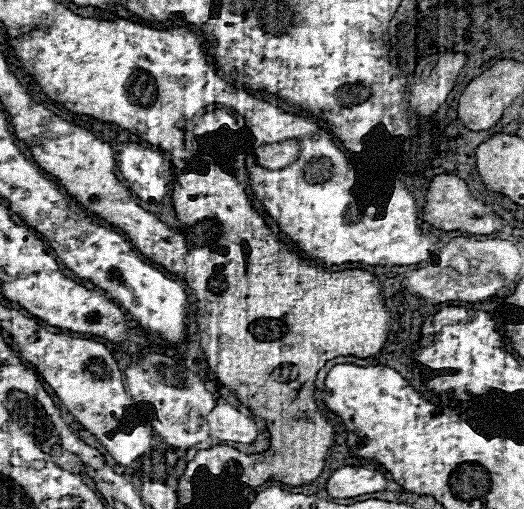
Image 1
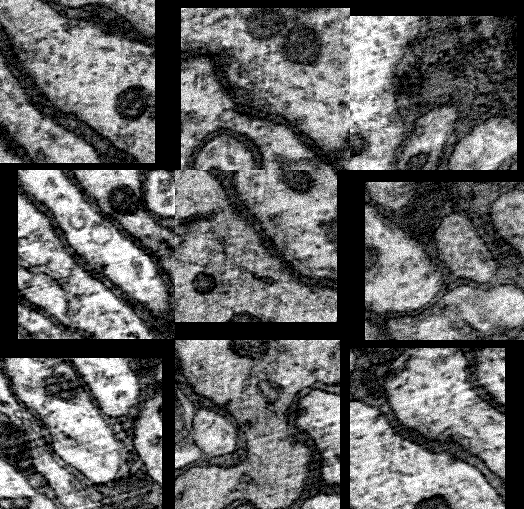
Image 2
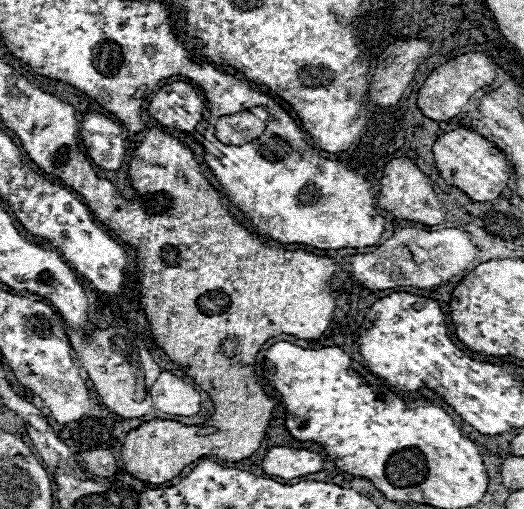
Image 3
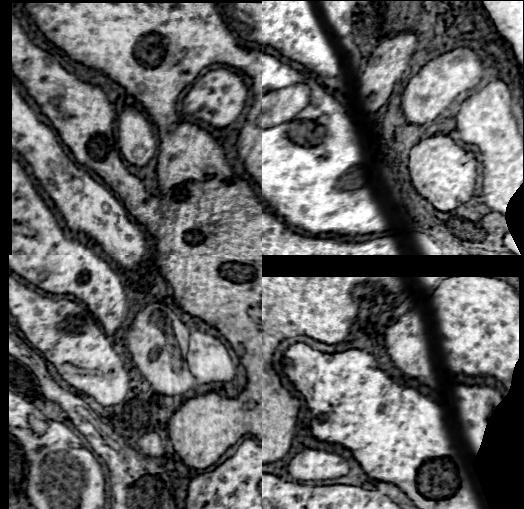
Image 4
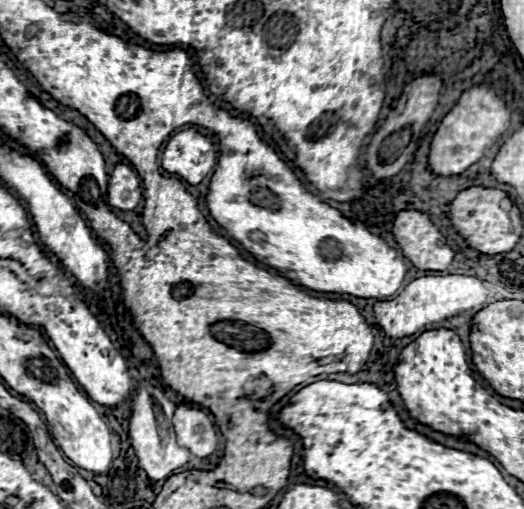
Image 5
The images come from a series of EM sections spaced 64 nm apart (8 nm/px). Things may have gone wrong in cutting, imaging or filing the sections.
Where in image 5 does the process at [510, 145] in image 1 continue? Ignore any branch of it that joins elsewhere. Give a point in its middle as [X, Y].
[489, 223]

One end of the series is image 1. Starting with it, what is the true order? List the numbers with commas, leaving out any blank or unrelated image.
1, 3, 4, 2, 5

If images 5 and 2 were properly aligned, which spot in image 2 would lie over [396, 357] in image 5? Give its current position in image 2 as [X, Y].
[383, 373]

